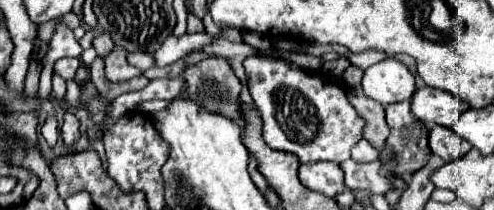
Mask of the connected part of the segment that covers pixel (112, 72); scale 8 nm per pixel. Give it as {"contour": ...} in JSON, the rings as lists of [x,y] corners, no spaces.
{"contour":[[[116,45],[108,55],[104,55],[108,81],[118,83],[118,81],[128,81],[128,79],[132,79],[132,77],[142,75],[140,69],[132,67],[132,65],[126,61],[126,55],[128,55],[128,51],[126,51],[124,47],[118,47],[118,45]]]}

